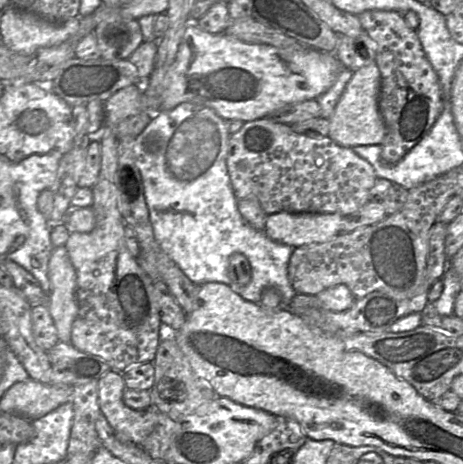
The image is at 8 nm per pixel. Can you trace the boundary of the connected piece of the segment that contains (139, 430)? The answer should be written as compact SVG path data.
M114 369L105 373L98 380L98 401L101 413L116 433L117 438L122 442L130 442L142 446L146 437L150 434L156 422L156 411L143 409L134 410L126 406L123 401L123 393L126 389L123 374Z

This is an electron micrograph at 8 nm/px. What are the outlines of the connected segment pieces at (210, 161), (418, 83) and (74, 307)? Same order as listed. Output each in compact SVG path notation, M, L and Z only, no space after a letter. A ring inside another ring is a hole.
M184 102L171 110L160 110L135 138L134 160L142 177L154 236L165 253L196 285L224 283L253 303L260 303L263 292L272 287L280 292L282 306L287 305L296 295L288 278L288 263L295 248L270 239L264 230L254 229L240 214L226 165L230 136L228 121L214 110ZM234 253L243 254L250 263L251 279L245 286L233 285L228 275L229 258Z
M367 10L358 15L363 29L376 43L375 63L381 74L379 109L386 127L386 135L380 144L381 159L385 164L398 163L430 131L443 110L442 88L439 77L420 43L417 31L397 11Z
M64 245L53 247L48 276L51 289L46 305L53 318L59 341L71 343L72 324L78 313L77 275Z

